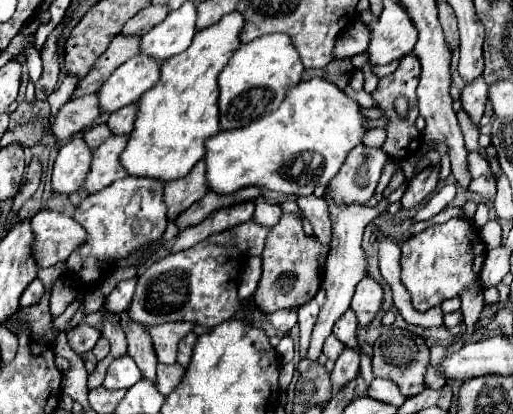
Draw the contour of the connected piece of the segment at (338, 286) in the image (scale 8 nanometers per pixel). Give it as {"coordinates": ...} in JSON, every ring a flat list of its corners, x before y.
{"coordinates":[[327,189,324,198,328,203,331,222,333,222,333,236,331,236,331,252,327,256,327,264,325,264,325,280,323,280,323,290,327,292,327,302,319,312,319,318,315,322,313,328,313,336,311,336,311,344,309,344,309,360,317,360,322,354,323,342,325,338,331,334,333,324,347,312,355,286,359,284,359,280,363,280,367,276,367,256,361,248,363,242,363,232,365,226,376,218,381,212,387,209,389,203,386,199,381,200,375,206,337,206,329,200]]}

